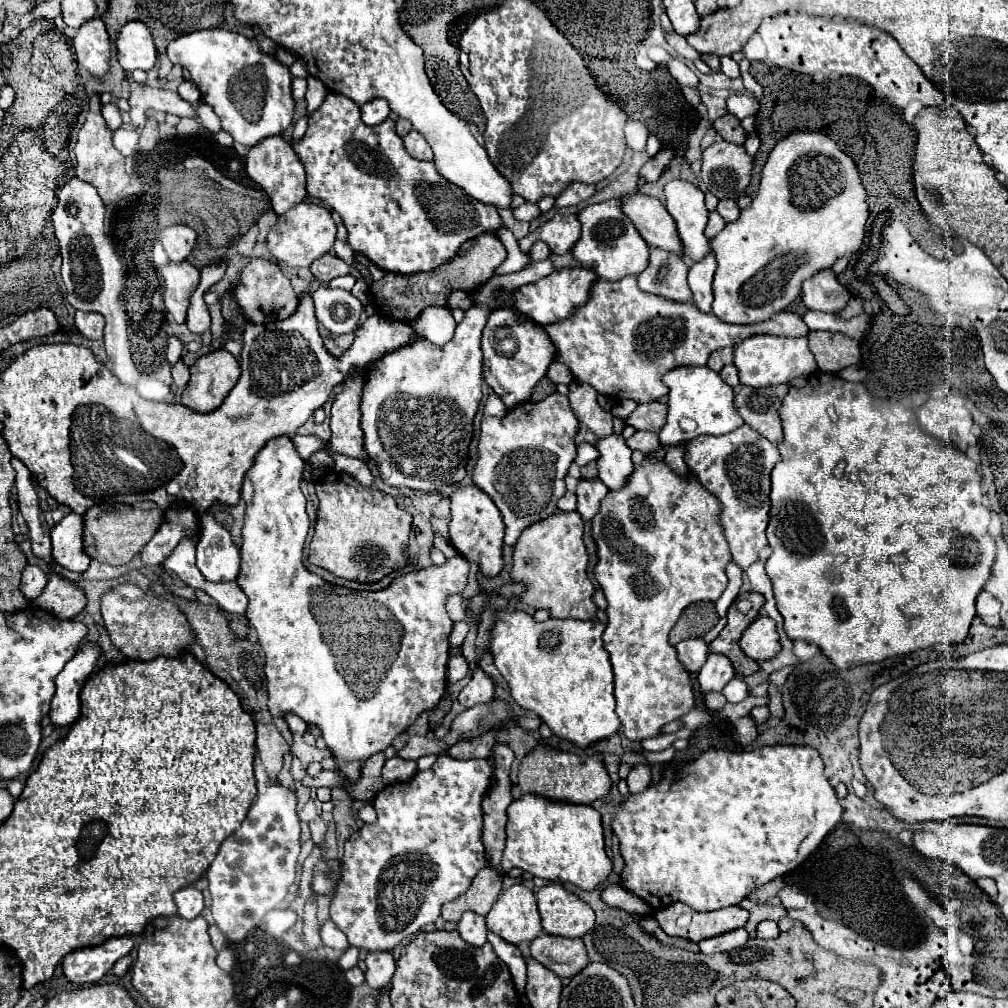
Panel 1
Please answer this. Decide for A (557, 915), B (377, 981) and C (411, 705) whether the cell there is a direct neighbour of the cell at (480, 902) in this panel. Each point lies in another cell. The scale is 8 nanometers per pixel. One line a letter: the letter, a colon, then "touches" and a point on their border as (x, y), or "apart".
A: apart
B: apart
C: apart

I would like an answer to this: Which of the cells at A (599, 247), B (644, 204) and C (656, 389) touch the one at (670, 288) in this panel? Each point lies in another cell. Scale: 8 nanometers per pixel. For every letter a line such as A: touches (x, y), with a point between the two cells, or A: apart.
A: touches (648, 261)
B: touches (667, 250)
C: touches (659, 294)

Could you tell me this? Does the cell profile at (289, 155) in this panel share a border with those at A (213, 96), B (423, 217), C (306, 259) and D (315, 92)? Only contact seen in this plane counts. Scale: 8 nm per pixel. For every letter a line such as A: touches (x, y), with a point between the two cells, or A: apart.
A: touches (264, 138)
B: touches (304, 168)
C: touches (293, 206)
D: apart

